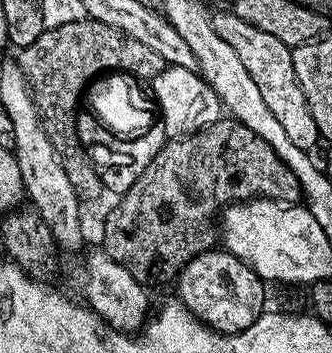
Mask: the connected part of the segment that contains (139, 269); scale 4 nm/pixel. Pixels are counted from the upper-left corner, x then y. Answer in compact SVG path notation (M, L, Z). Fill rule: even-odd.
M222 116L207 128L184 138L169 138L159 148L155 160L143 168L143 176L116 199L113 211L106 216L103 251L142 284L172 283L191 259L218 245L219 230L214 219L219 212L236 201L248 202L250 198L276 198L293 204L301 198L301 185L263 136L255 136L247 124Z

